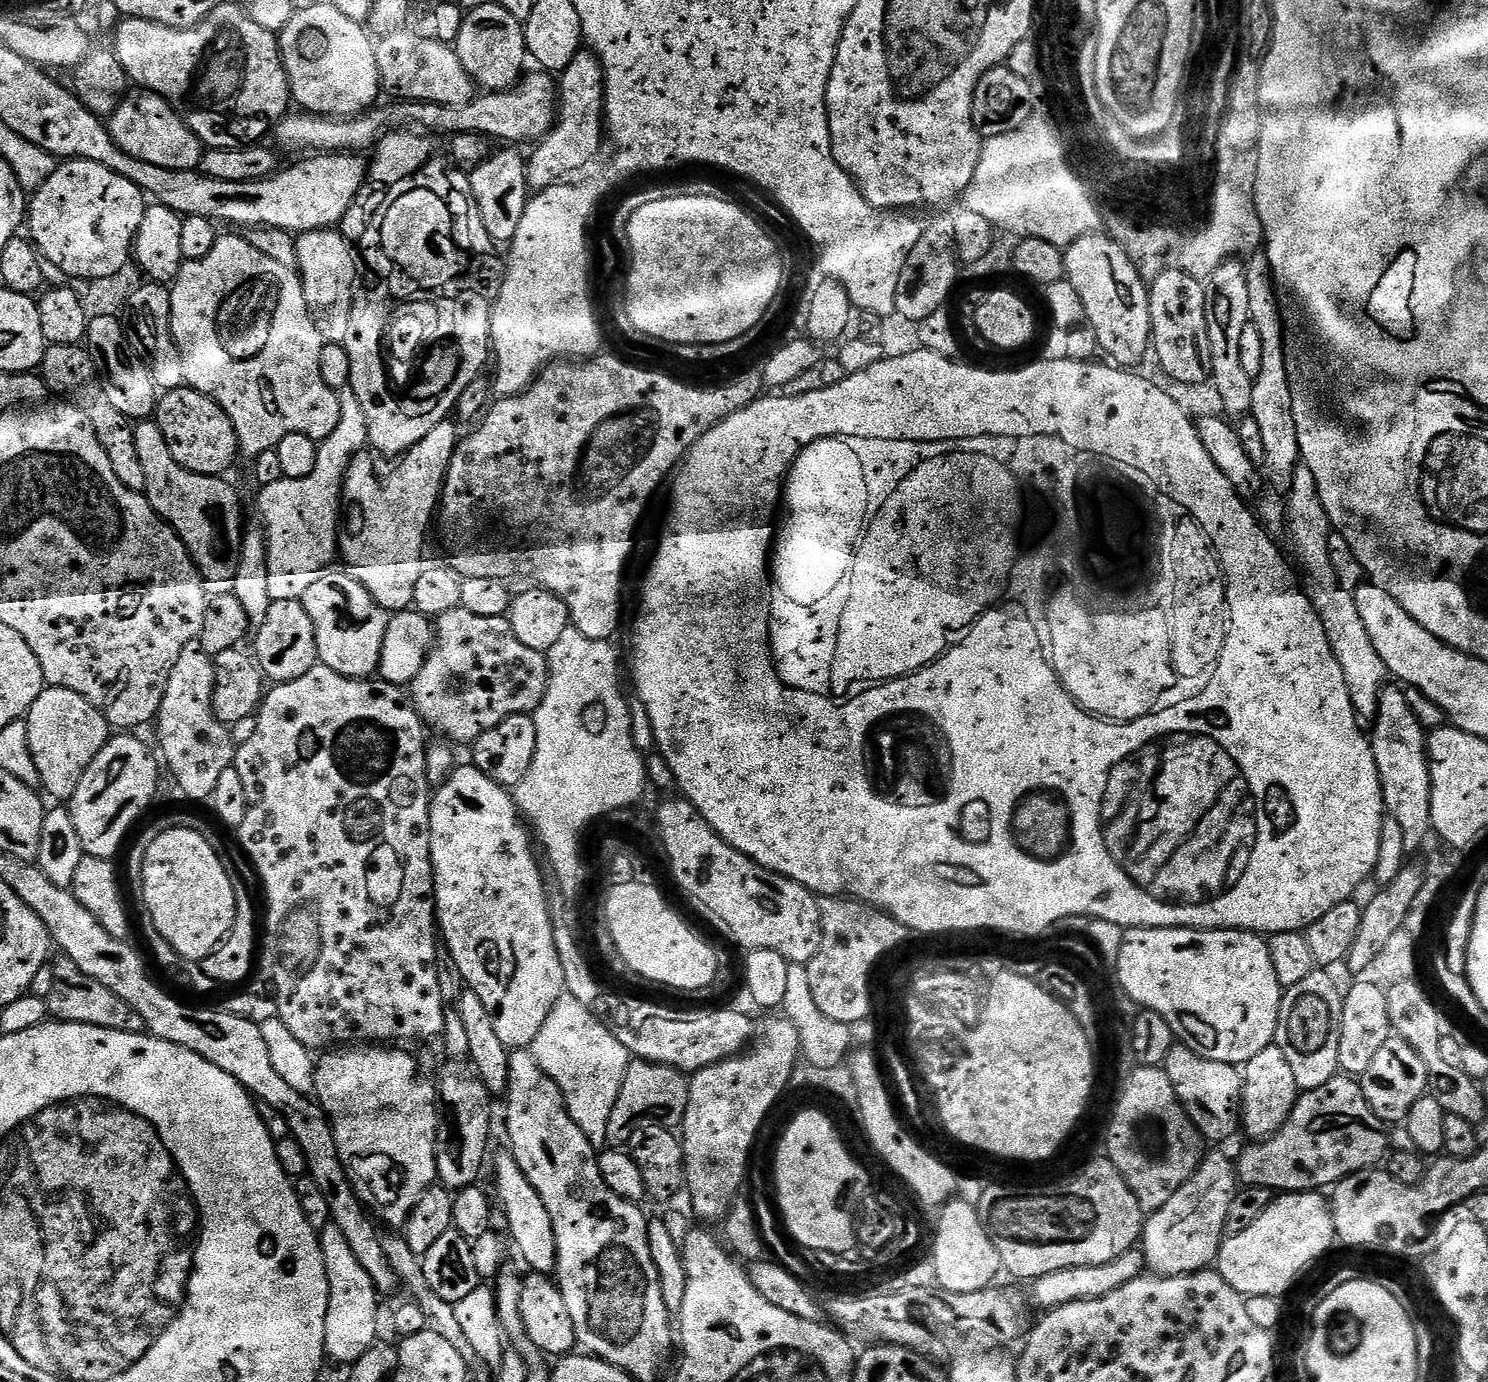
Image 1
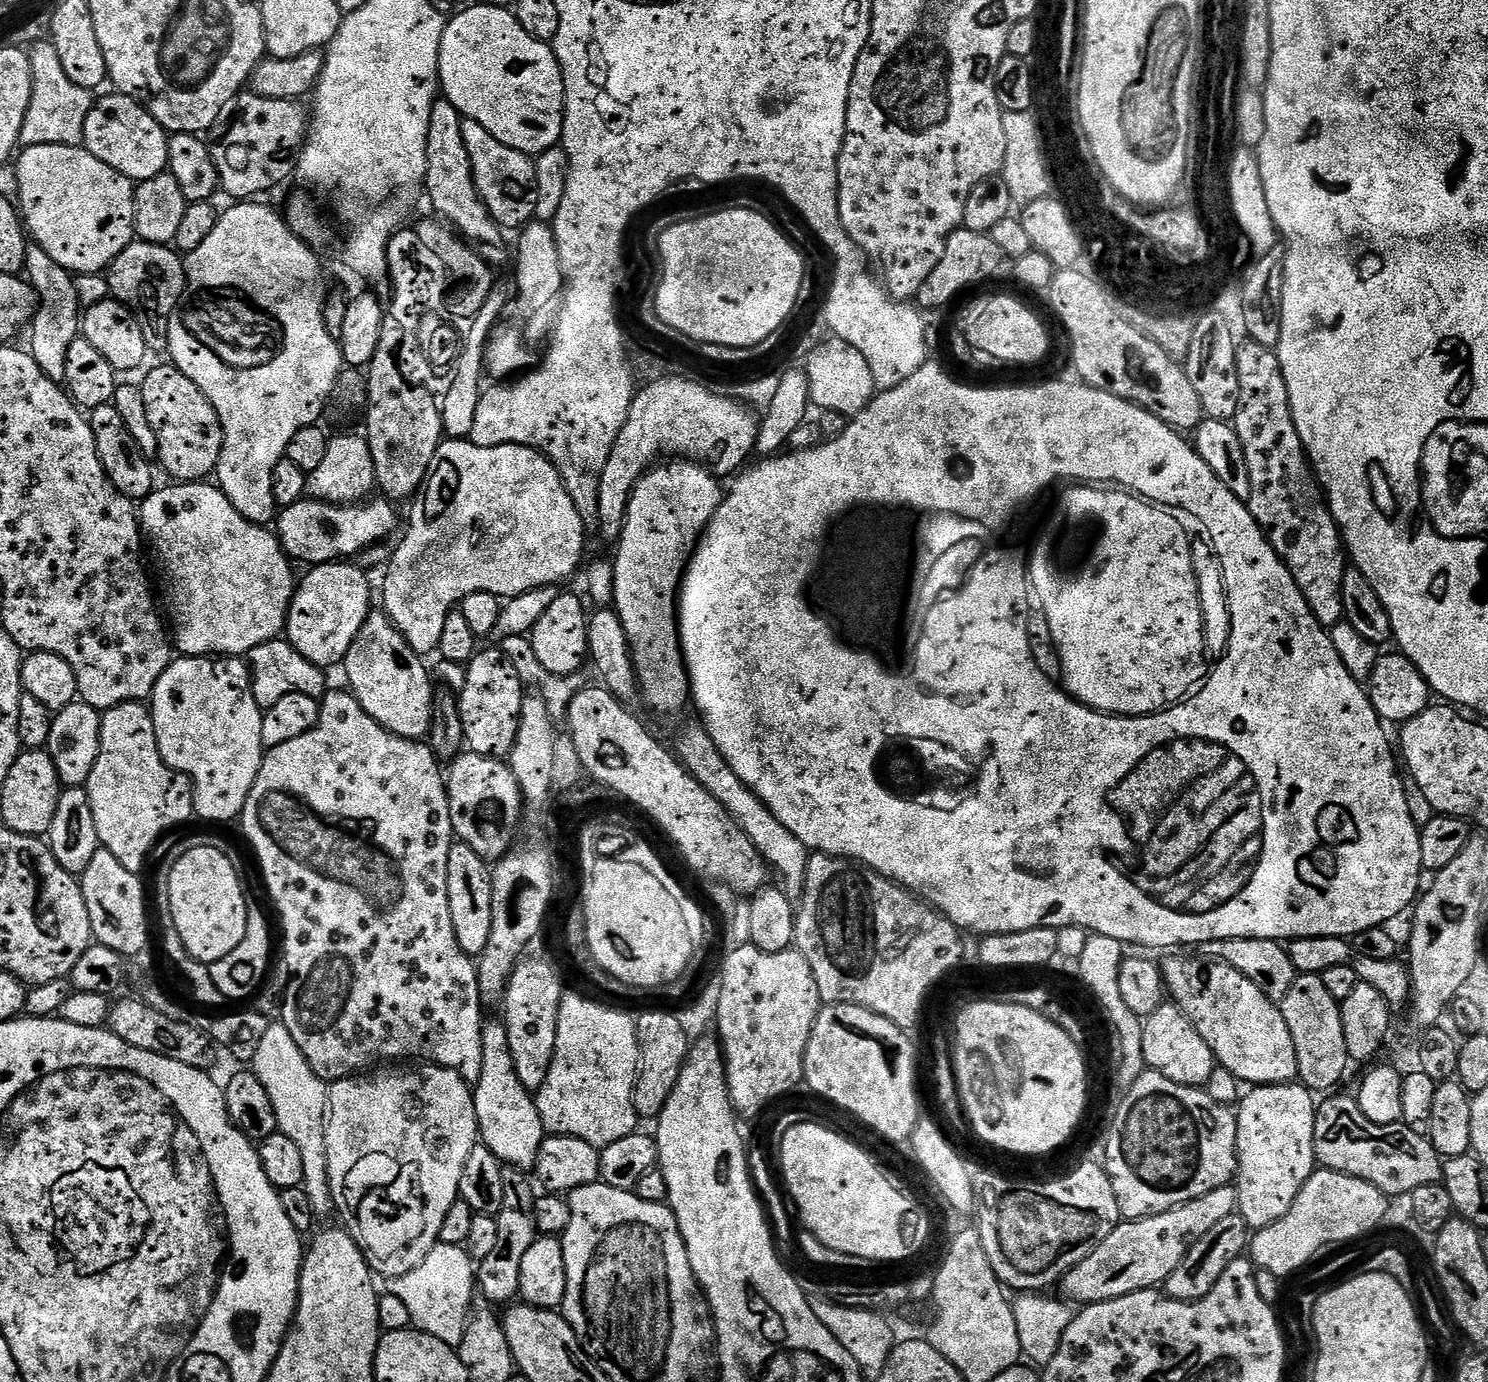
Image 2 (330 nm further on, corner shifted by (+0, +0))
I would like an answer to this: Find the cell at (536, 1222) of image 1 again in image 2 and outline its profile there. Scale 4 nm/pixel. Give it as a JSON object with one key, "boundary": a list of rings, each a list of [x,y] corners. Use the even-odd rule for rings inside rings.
{"boundary":[[[485,1019],[482,1030],[482,1074],[474,1086],[474,1106],[476,1121],[480,1127],[479,1139],[500,1159],[500,1163],[521,1170],[532,1170],[536,1167],[538,1150],[546,1138],[544,1123],[538,1114],[538,1106],[533,1093],[518,1079],[518,1070],[514,1070],[514,1054],[510,1054],[510,1038],[506,1034],[503,1019]]]}

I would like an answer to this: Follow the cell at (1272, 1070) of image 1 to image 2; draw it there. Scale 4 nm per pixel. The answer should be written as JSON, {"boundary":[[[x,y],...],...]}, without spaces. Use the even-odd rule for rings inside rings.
{"boundary":[[[1299,1082],[1286,1084],[1262,1084],[1243,1093],[1238,1107],[1235,1109],[1238,1122],[1238,1162],[1234,1187],[1236,1190],[1236,1207],[1238,1215],[1246,1221],[1249,1229],[1265,1228],[1290,1206],[1294,1206],[1294,1198],[1306,1186],[1306,1182],[1317,1171],[1318,1161],[1314,1146],[1314,1126],[1316,1125],[1317,1097]]]}

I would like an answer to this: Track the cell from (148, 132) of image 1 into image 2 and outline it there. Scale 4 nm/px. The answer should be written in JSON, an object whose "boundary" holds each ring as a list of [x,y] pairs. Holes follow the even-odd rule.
{"boundary":[[[111,94],[93,103],[85,122],[83,147],[94,158],[106,162],[118,174],[133,182],[149,180],[166,171],[169,133],[153,118],[144,105],[128,96]]]}

